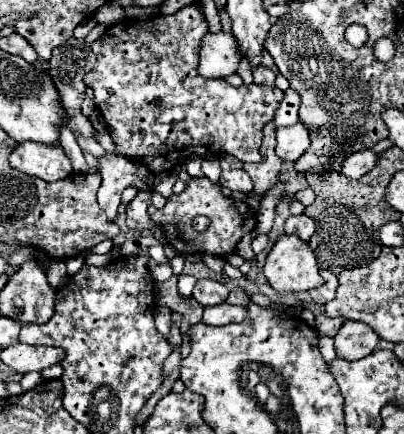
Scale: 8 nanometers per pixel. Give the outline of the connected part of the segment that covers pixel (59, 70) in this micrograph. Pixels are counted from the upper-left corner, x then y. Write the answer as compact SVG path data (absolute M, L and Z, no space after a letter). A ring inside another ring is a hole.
M69 38L65 44L57 46L53 50L51 60L49 60L49 74L53 76L55 88L59 90L59 96L63 98L65 108L71 114L71 122L69 122L71 124L71 130L79 130L87 138L93 138L95 136L95 128L89 122L89 118L79 112L79 108L81 108L81 102L83 102L83 94L85 94L83 76L93 68L93 62L95 62L95 54L91 52L91 46L85 40L77 40L77 38Z

